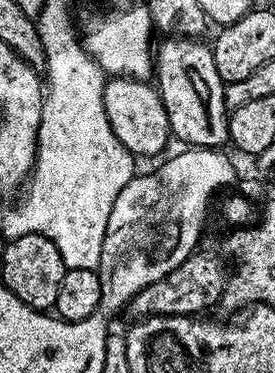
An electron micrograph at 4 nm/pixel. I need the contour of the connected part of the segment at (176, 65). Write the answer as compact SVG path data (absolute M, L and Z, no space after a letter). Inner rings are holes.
M174 35L165 38L155 48L155 87L160 92L163 106L167 112L167 122L174 137L182 140L182 145L190 148L224 149L230 143L229 113L230 108L225 101L225 81L219 78L219 70L215 70L213 49L208 43L197 38L186 38Z

